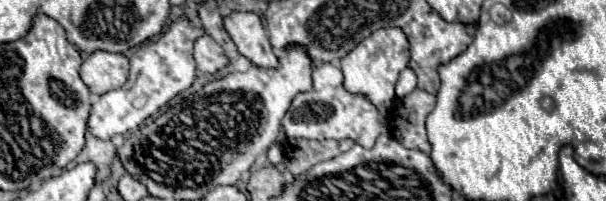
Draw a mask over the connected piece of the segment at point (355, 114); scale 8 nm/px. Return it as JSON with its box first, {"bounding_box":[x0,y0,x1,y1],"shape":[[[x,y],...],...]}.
{"bounding_box":[282,63,388,149],"shape":[[[322,63],[314,67],[312,89],[298,93],[282,121],[288,137],[304,139],[352,139],[358,145],[372,149],[378,135],[388,133],[388,119],[378,113],[378,109],[362,95],[352,95],[342,87],[342,71],[332,63]]]}

